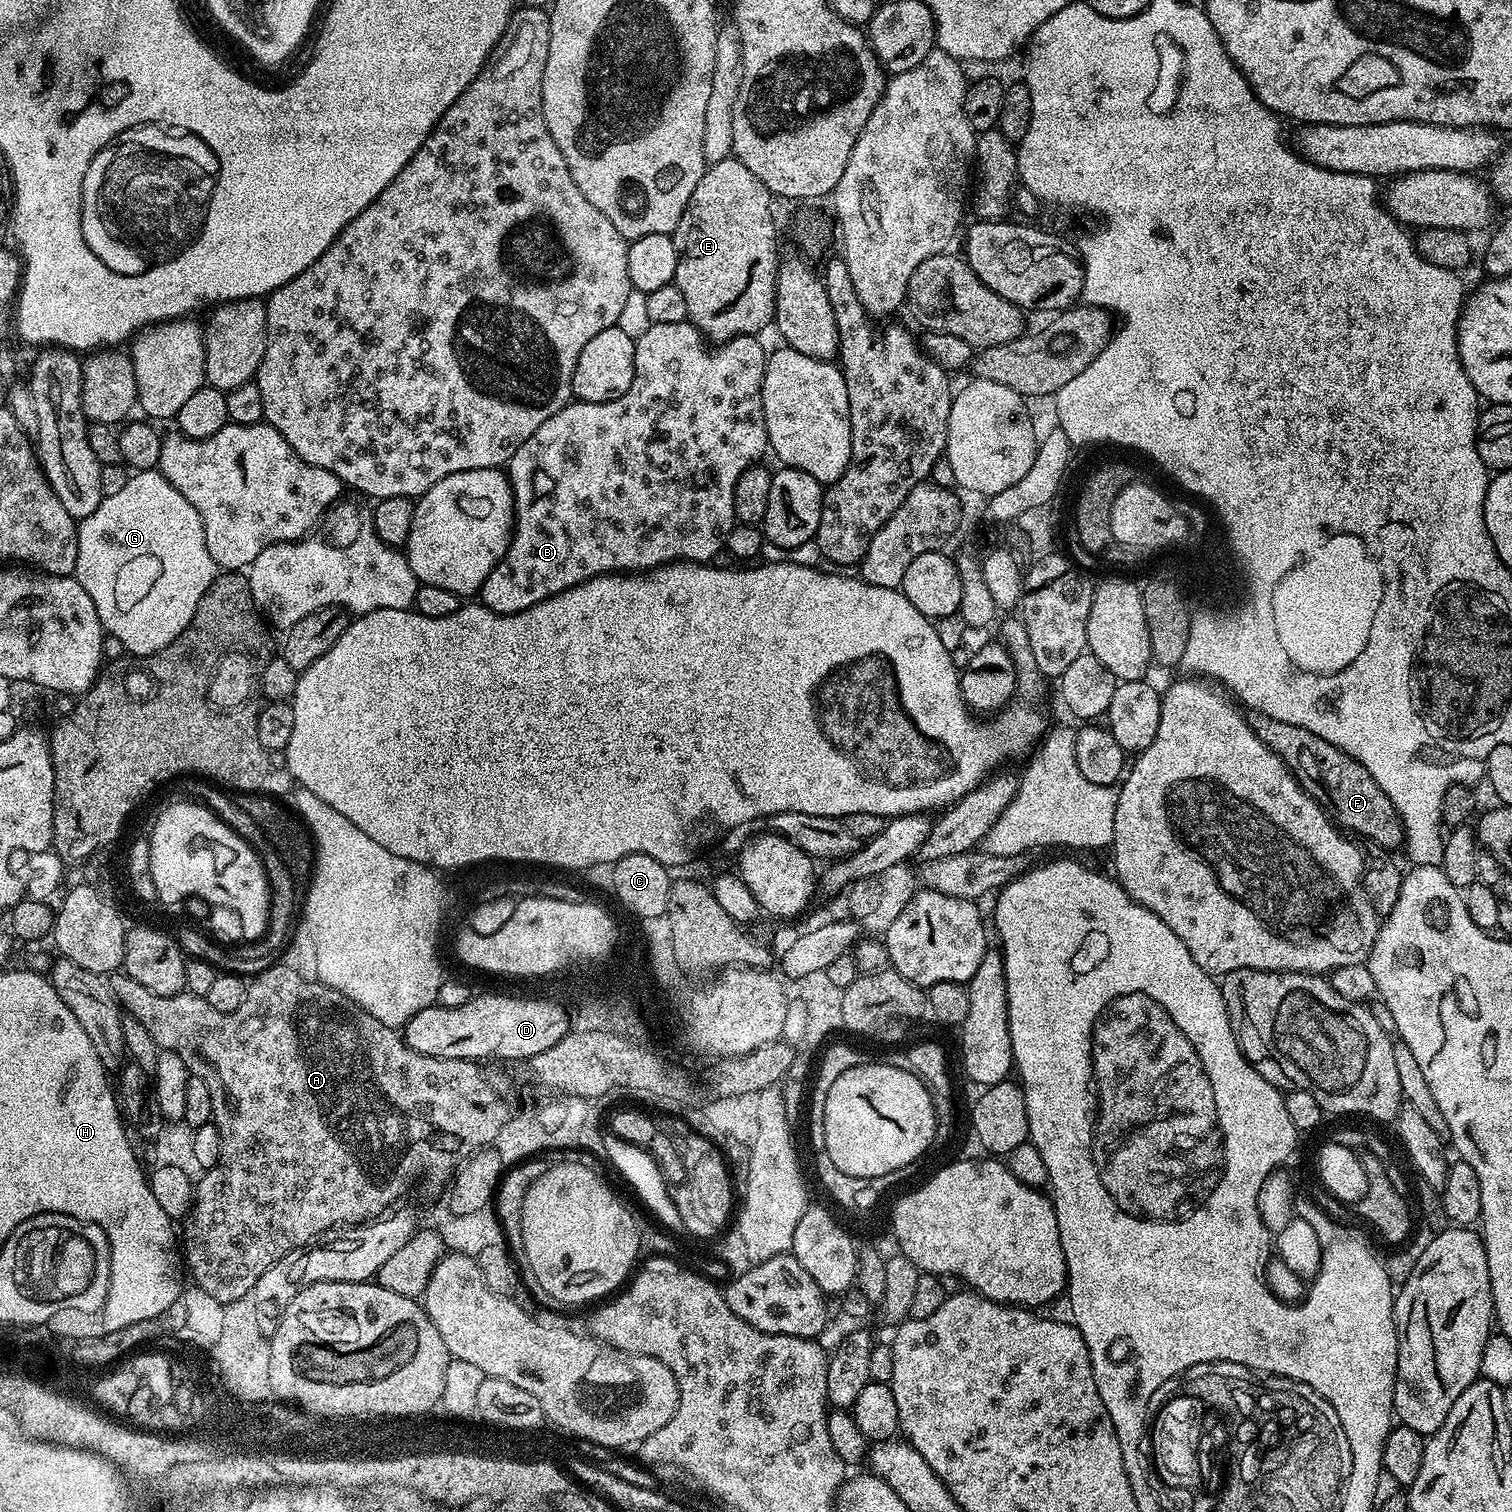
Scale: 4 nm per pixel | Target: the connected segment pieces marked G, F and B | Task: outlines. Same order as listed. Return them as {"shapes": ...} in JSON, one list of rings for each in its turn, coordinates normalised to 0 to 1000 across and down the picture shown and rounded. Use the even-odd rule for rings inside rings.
{"shapes":[[[[104,311],[88,312],[79,327],[69,328],[62,340],[52,345],[50,355],[52,372],[49,383],[60,393],[69,419],[90,435],[106,431],[127,413],[134,396],[144,380],[142,369],[136,364],[136,353],[131,337]]],[[[831,470],[827,472],[827,478],[833,490],[848,501],[860,521],[878,535],[887,548],[892,551],[897,550],[903,553],[903,556],[914,560],[916,562],[925,562],[928,559],[929,547],[926,540],[911,517],[906,515],[903,507],[885,496],[885,493],[877,491],[877,488],[872,488],[872,485],[866,485],[866,483],[861,483],[861,480],[845,478],[845,475],[840,475],[836,471]]],[[[438,213],[431,214],[425,224],[420,225],[419,253],[411,263],[406,263],[397,267],[377,266],[366,276],[361,276],[336,305],[335,312],[339,320],[339,329],[341,331],[341,345],[339,358],[333,368],[324,377],[321,385],[316,392],[317,399],[325,405],[340,406],[358,398],[361,396],[374,392],[394,381],[400,380],[420,380],[436,376],[438,373],[452,372],[471,372],[476,365],[479,364],[483,351],[488,345],[485,337],[485,321],[494,310],[498,309],[505,299],[509,298],[508,285],[504,269],[504,253],[505,252],[505,234],[500,222],[486,222],[484,225],[469,229],[465,221],[457,213]]]]}

